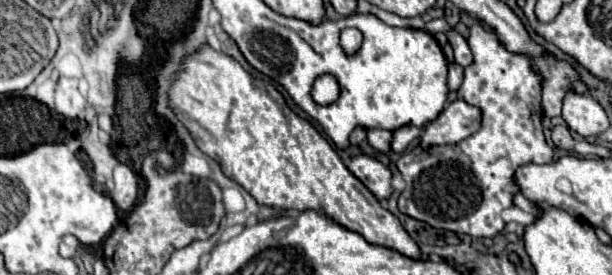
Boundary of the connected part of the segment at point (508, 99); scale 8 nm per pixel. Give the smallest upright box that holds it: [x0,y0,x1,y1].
[398,24,554,238]

